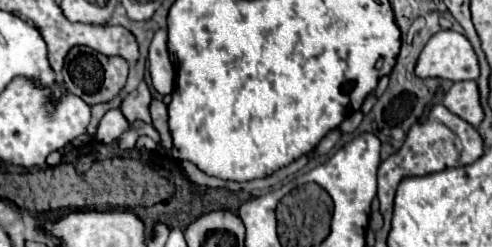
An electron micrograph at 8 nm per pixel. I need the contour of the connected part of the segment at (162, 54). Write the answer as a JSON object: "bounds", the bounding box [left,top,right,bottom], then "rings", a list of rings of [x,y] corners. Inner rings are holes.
{"bounds":[148,28,174,94],"rings":[[[160,28],[150,44],[148,54],[148,70],[152,76],[152,86],[160,94],[170,94],[174,88],[174,66],[166,48],[166,28]]]}

